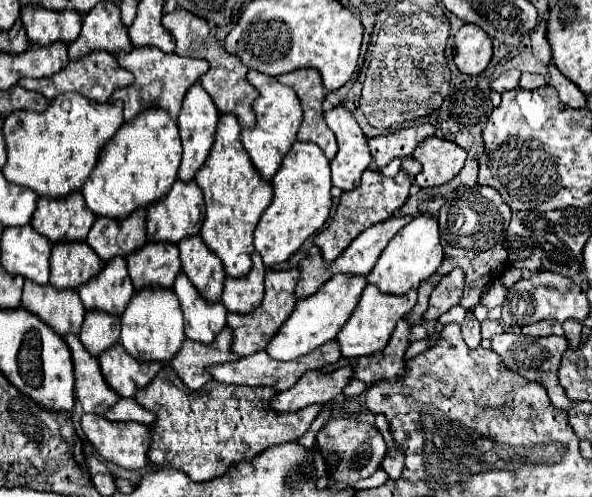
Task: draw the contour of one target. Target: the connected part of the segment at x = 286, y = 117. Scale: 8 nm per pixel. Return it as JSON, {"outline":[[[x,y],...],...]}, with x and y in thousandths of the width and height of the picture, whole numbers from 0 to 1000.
{"outline":[[[419,141],[419,165],[439,185],[439,193],[429,201],[426,221],[432,229],[432,254],[422,262],[409,262],[409,290],[436,342],[439,358],[456,366],[463,350],[470,346],[480,314],[486,310],[486,298],[500,286],[500,266],[510,245],[510,217],[503,205],[503,193],[493,177],[473,169],[466,157],[449,153],[432,141]]]}

